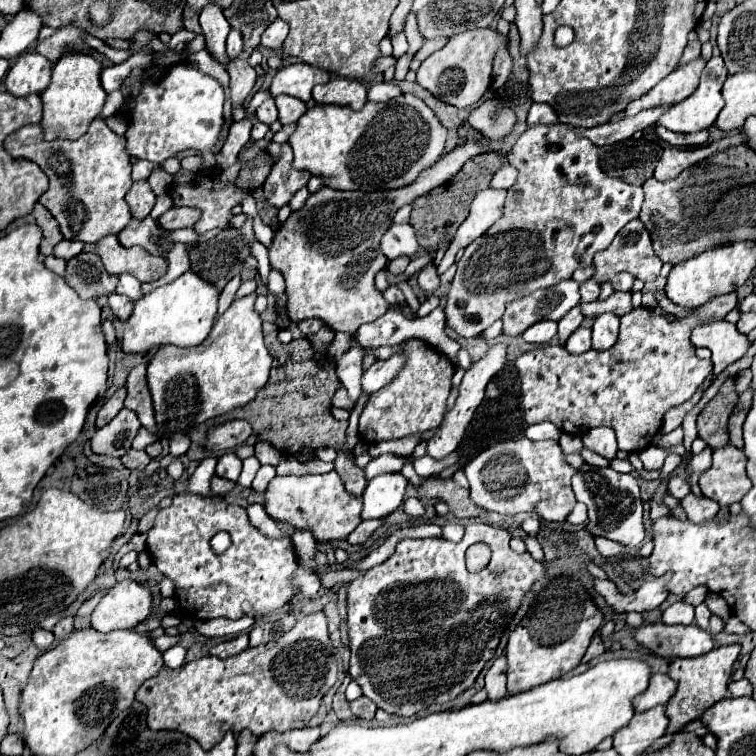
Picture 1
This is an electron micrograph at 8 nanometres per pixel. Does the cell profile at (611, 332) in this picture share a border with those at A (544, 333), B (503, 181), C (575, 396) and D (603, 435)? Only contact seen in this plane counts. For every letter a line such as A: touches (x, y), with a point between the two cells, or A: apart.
A: apart
B: apart
C: touches (614, 343)
D: apart

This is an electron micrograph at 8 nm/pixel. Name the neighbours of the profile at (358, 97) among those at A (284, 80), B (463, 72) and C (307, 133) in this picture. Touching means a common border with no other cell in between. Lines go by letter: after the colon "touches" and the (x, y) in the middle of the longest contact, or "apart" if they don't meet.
A: touches (319, 84)
B: apart
C: touches (343, 105)

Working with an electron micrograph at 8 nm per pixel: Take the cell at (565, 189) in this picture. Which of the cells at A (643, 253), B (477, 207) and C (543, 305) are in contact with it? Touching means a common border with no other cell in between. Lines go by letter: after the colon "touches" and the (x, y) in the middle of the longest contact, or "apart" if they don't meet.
A: touches (613, 238)
B: touches (491, 224)
C: touches (531, 292)

